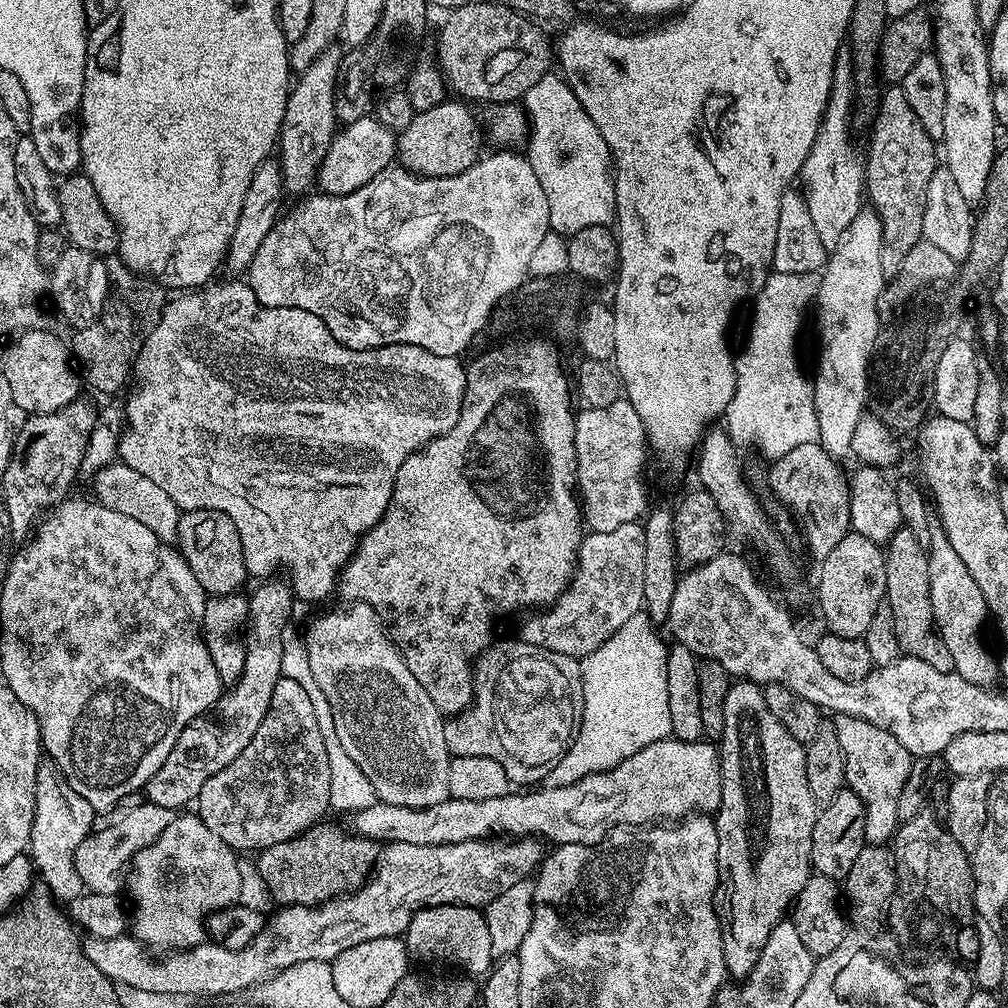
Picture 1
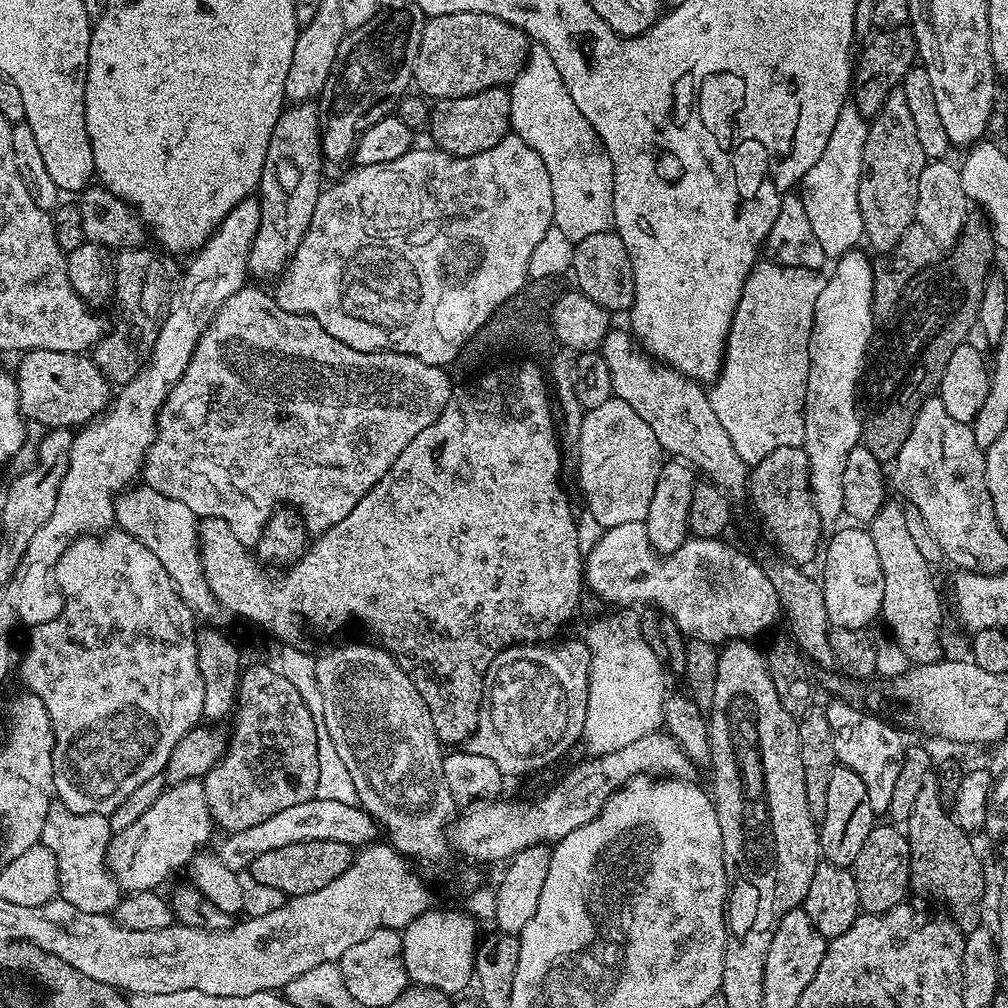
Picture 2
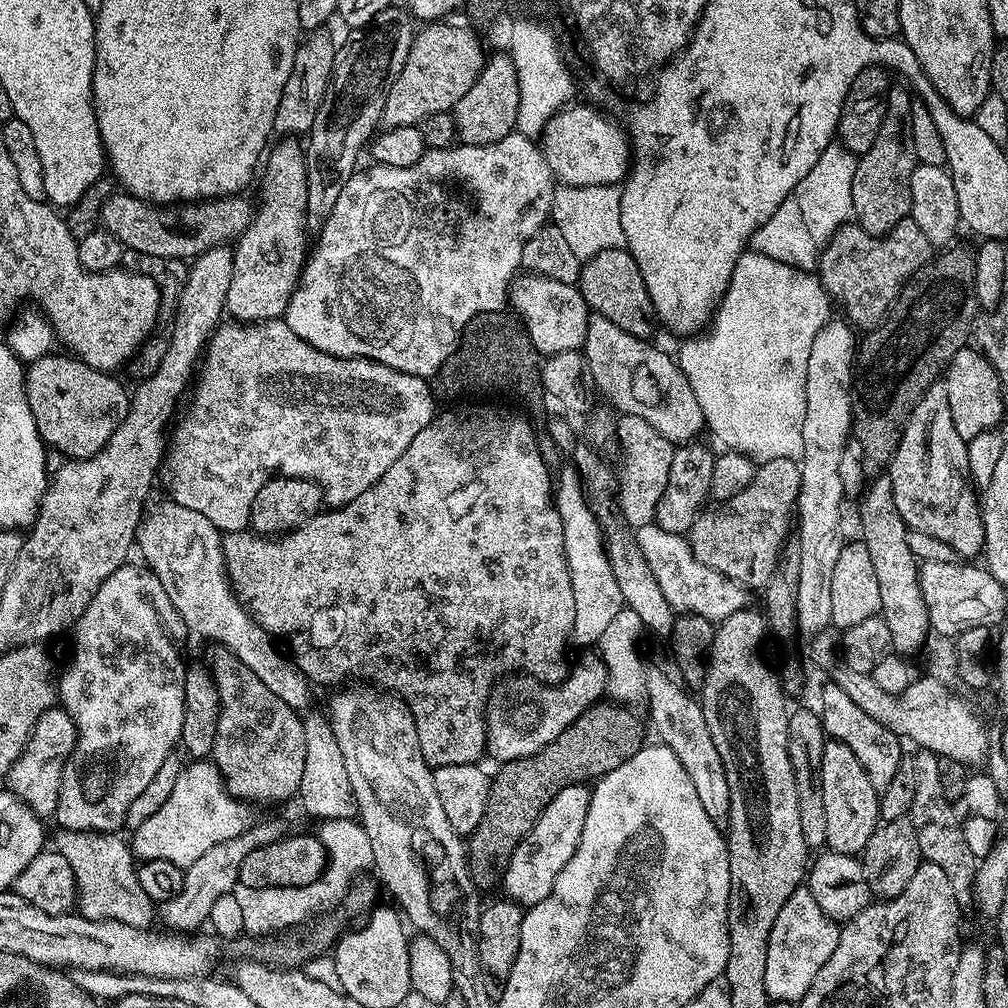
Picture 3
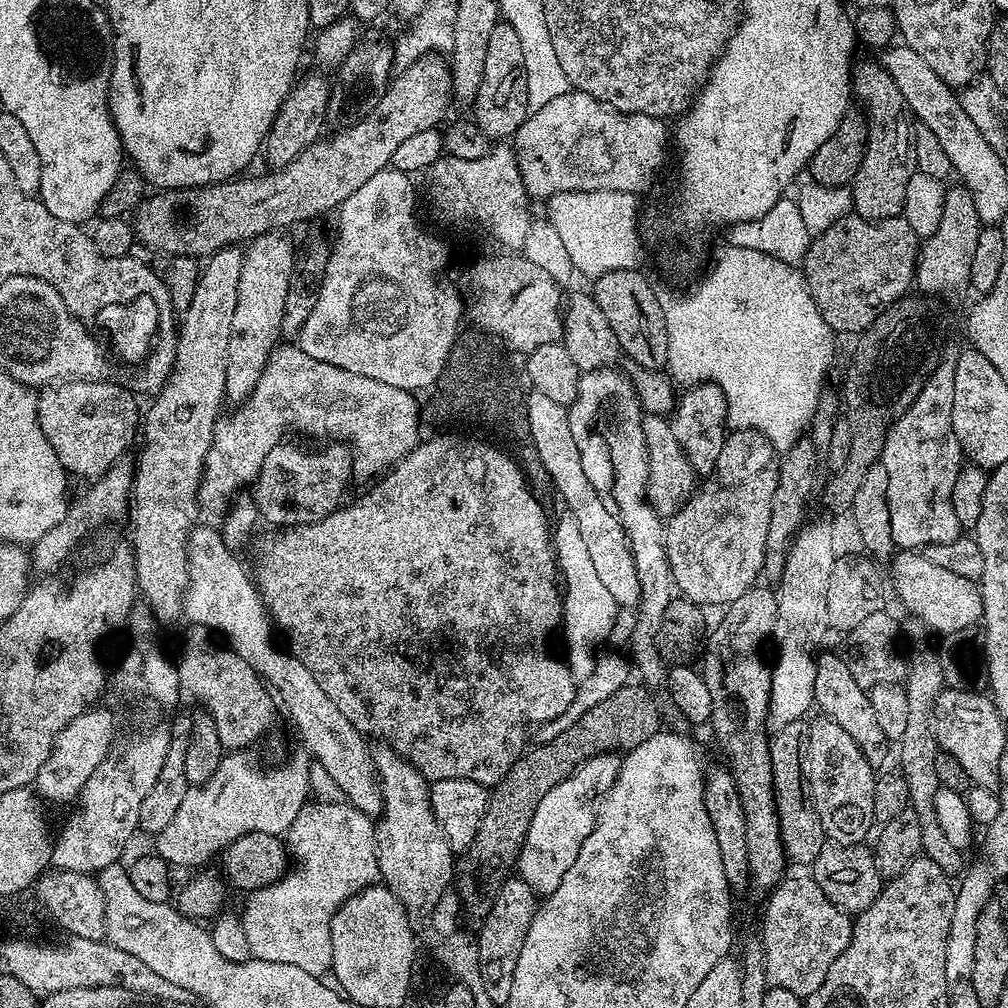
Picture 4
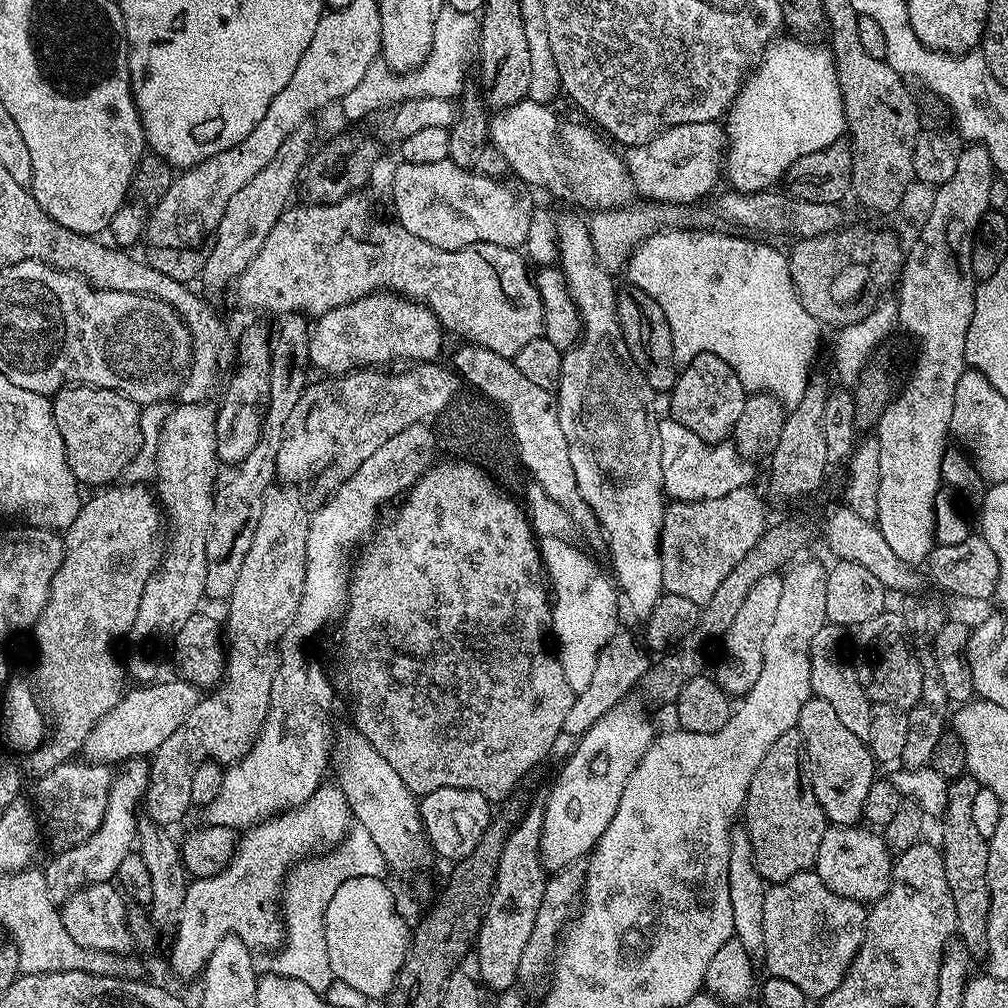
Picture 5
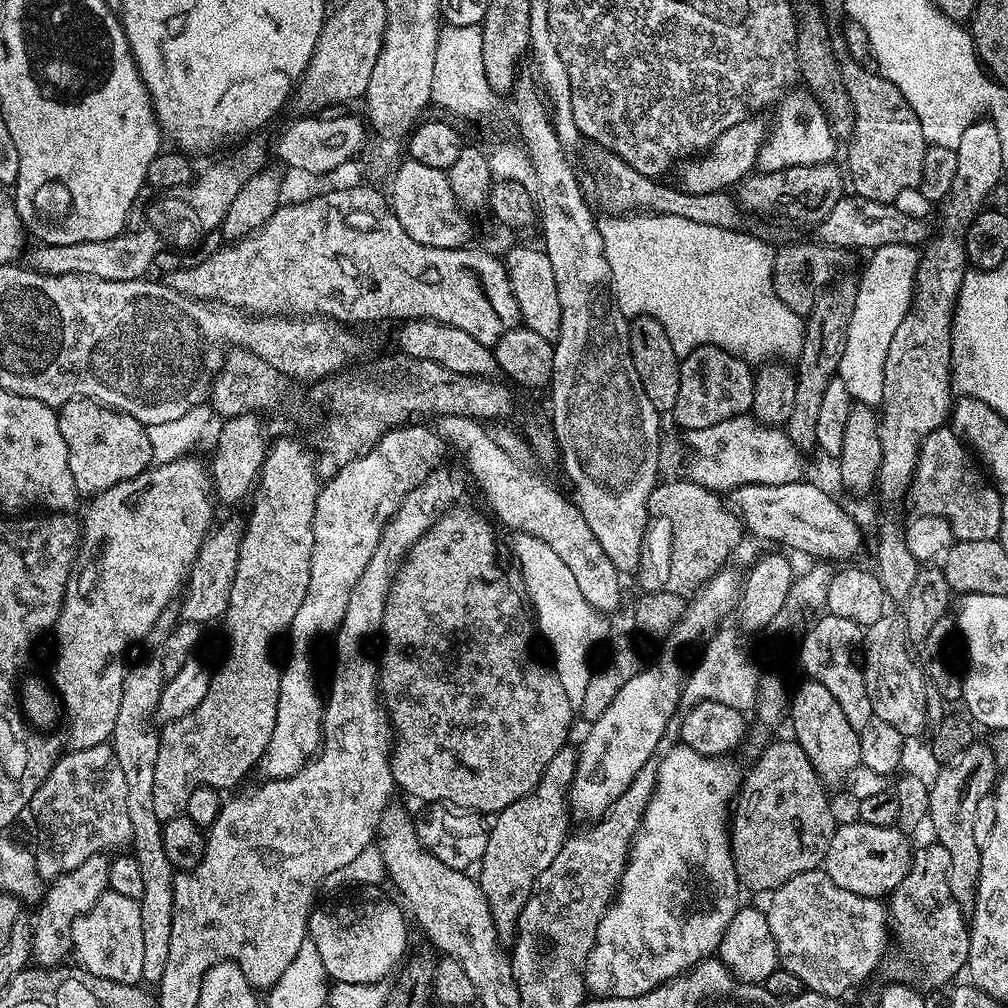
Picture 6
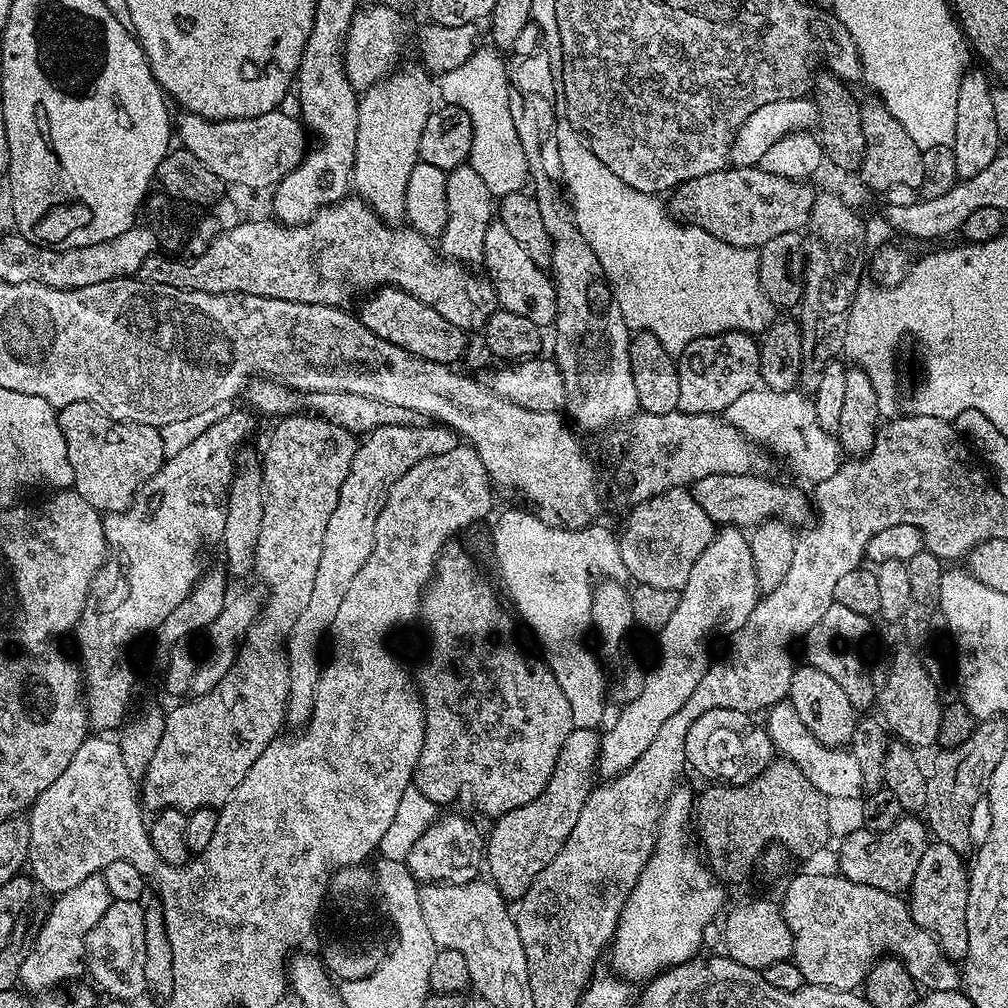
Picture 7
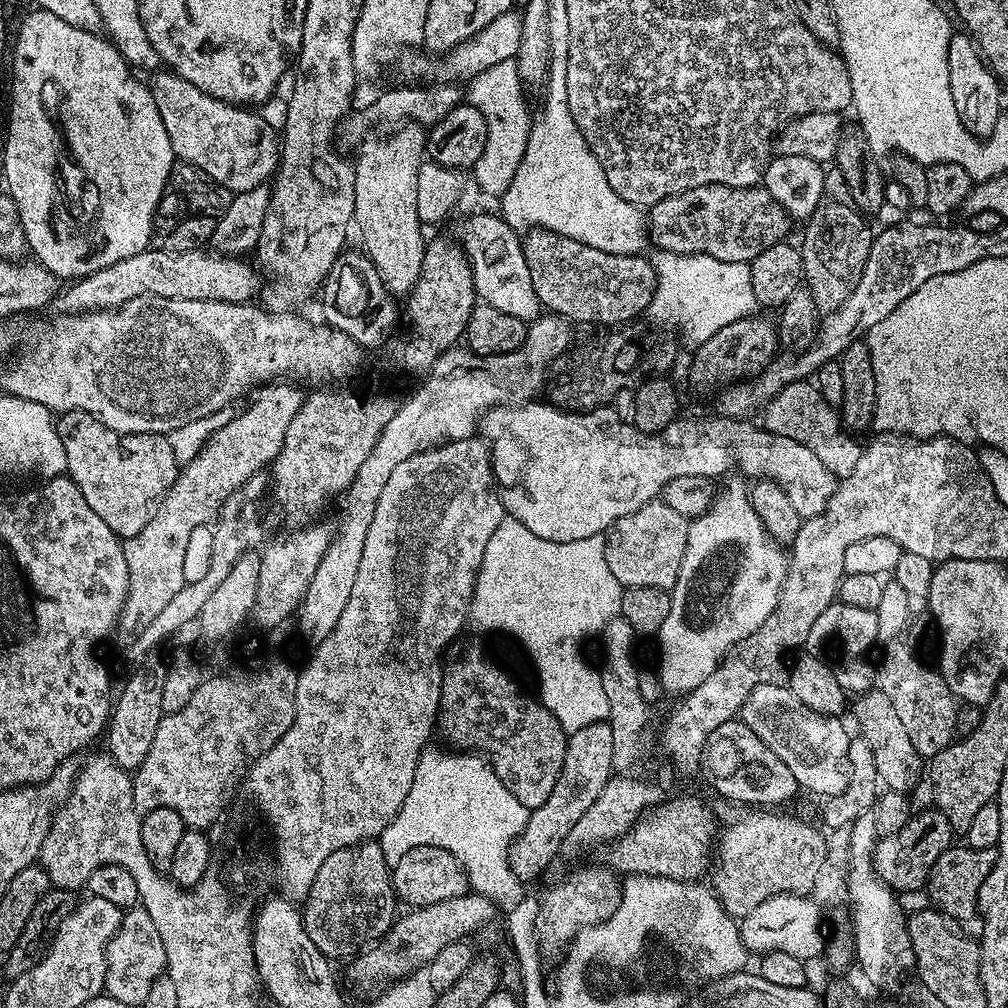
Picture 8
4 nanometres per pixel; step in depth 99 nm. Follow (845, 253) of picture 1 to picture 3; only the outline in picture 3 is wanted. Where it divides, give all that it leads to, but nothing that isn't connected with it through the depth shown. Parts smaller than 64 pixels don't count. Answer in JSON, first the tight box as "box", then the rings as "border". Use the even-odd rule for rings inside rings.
{"box":[795,319,858,638],"border":[[[829,319],[822,326],[822,330],[818,330],[818,334],[814,338],[814,346],[810,346],[810,362],[806,362],[806,422],[802,422],[802,454],[799,458],[800,466],[800,489],[798,490],[798,498],[796,499],[795,519],[800,520],[800,549],[798,555],[798,594],[796,595],[796,626],[799,635],[805,638],[816,636],[825,631],[832,624],[832,615],[830,614],[830,578],[834,578],[834,562],[838,562],[838,554],[842,547],[842,539],[840,540],[840,503],[846,500],[844,491],[842,490],[842,478],[838,475],[838,461],[842,459],[842,450],[848,445],[848,441],[852,435],[852,377],[854,375],[854,365],[856,362],[856,350],[858,347],[858,336],[854,331],[853,325],[845,322],[843,319]]]}

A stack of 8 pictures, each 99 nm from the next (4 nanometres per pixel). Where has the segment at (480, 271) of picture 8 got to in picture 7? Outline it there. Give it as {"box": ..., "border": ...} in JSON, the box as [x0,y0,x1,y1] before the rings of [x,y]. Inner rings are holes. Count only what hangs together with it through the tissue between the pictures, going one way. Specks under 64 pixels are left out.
{"box":[483,220,556,330],"border":[[[494,220],[488,227],[484,243],[483,265],[492,277],[497,303],[507,312],[518,314],[538,325],[541,330],[549,329],[556,320],[556,288],[552,278],[534,263],[522,246],[507,233],[506,226]]]}

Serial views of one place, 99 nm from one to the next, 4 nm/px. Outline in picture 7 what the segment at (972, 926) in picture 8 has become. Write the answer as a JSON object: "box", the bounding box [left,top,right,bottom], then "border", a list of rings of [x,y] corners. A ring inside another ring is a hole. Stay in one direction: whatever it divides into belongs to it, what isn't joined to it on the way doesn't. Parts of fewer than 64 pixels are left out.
{"box":[906,842,968,962],"border":[[[939,842],[929,843],[918,862],[912,885],[906,893],[908,909],[918,926],[926,930],[940,944],[944,955],[953,962],[963,961],[968,952],[966,934],[966,906],[968,905],[968,877],[965,857]]]}

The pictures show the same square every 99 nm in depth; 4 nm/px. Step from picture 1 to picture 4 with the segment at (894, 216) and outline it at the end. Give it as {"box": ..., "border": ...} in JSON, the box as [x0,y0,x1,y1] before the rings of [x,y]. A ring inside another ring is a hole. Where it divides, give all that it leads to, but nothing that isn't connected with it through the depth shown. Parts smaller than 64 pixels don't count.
{"box":[850,59,914,220],"border":[[[879,59],[876,60],[864,60],[861,64],[859,61],[852,69],[852,91],[855,99],[868,103],[868,145],[862,158],[862,166],[858,166],[858,174],[850,185],[851,211],[867,220],[885,220],[903,213],[906,182],[910,182],[914,171],[913,117],[908,103],[902,98],[902,90],[898,90],[895,75]]]}

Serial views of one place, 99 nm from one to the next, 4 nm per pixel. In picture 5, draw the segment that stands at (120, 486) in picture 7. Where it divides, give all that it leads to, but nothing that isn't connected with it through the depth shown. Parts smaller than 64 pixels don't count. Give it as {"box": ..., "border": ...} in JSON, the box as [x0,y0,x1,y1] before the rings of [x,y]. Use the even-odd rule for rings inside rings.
{"box":[51,386,144,486],"border":[[[65,386],[51,397],[54,422],[62,434],[64,453],[76,483],[108,486],[119,481],[138,454],[144,435],[140,429],[141,405],[120,392],[87,386]]]}

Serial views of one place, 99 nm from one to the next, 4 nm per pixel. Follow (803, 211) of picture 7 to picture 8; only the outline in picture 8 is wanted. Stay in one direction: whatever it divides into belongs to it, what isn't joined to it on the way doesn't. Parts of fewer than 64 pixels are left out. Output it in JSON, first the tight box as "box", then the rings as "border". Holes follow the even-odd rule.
{"box":[646,184,788,264],"border":[[[721,184],[694,186],[662,198],[646,212],[646,232],[662,252],[704,252],[722,262],[748,264],[762,250],[781,243],[788,232],[788,212],[762,186],[731,188]]]}

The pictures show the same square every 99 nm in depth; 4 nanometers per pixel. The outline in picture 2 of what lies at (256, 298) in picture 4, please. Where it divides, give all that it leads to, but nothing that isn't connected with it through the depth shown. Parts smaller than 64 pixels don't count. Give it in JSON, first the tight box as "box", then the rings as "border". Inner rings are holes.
{"box":[248,103,325,281],"border":[[[293,103],[281,112],[274,134],[270,134],[270,146],[266,146],[266,162],[258,189],[262,218],[248,255],[248,270],[255,279],[257,276],[260,280],[275,281],[288,267],[310,226],[310,218],[314,218],[314,206],[318,206],[325,180],[317,105]]]}

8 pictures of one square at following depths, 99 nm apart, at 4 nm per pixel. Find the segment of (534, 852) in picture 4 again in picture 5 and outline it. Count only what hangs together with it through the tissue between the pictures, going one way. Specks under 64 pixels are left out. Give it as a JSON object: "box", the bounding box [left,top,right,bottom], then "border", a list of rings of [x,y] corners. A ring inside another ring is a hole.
{"box":[540,698,657,873],"border":[[[635,698],[616,704],[585,736],[575,742],[572,757],[564,764],[564,769],[556,776],[556,782],[548,794],[548,801],[542,804],[544,829],[540,835],[540,863],[549,873],[563,872],[573,867],[575,860],[583,861],[595,848],[596,843],[606,834],[610,818],[622,802],[622,790],[652,741],[657,729],[652,729],[652,720],[645,705]]]}

